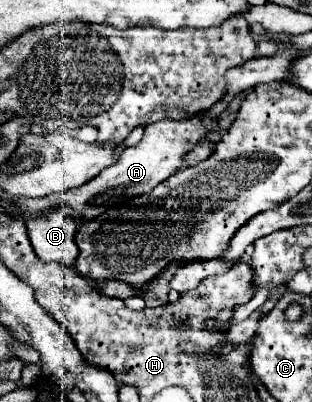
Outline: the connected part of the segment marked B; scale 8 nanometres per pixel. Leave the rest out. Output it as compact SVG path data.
M58 207L40 217L28 217L26 227L40 261L74 267L80 249L76 245L76 221L68 207Z

